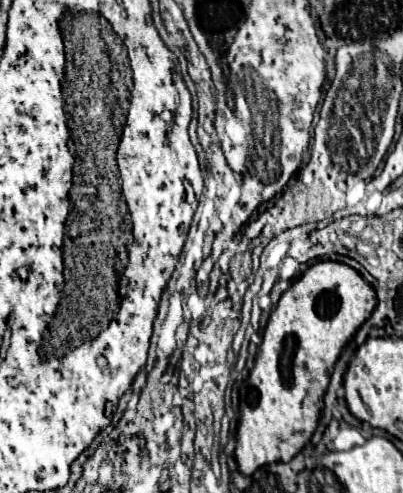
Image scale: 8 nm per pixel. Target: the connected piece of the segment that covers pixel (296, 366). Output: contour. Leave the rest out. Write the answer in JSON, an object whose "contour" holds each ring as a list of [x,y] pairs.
{"contour":[[[338,261],[314,263],[280,297],[278,307],[272,311],[268,319],[254,369],[250,371],[250,377],[244,381],[240,389],[240,423],[236,435],[236,463],[240,473],[252,475],[262,465],[290,461],[312,439],[324,405],[320,401],[328,389],[330,375],[340,357],[340,351],[348,343],[348,339],[360,329],[360,325],[372,315],[376,305],[376,291],[360,277],[358,271]]]}

